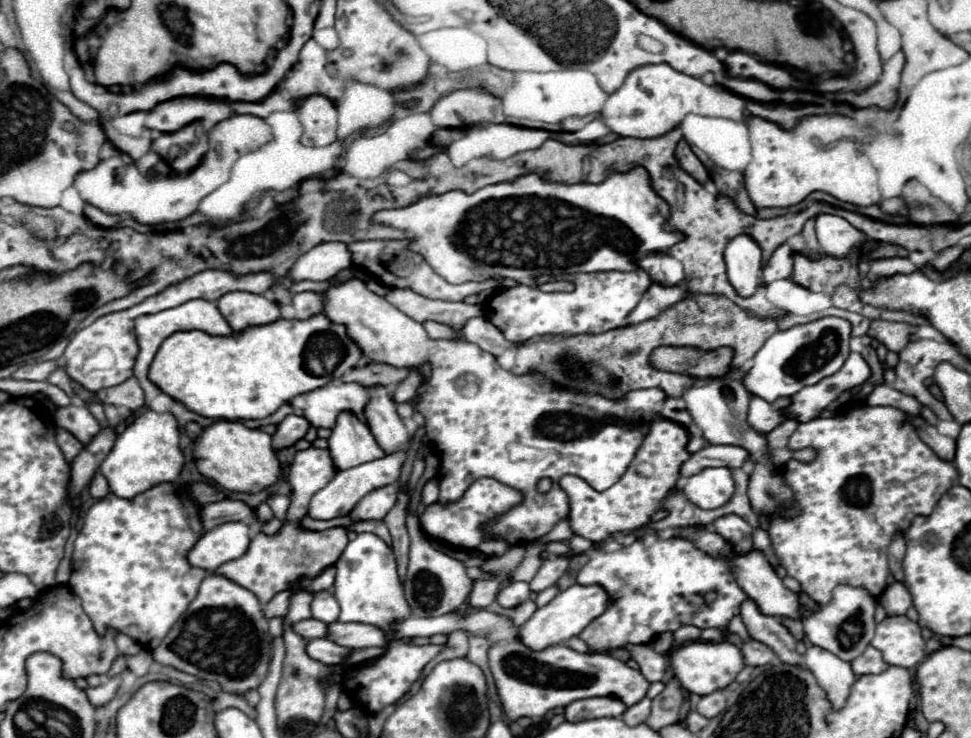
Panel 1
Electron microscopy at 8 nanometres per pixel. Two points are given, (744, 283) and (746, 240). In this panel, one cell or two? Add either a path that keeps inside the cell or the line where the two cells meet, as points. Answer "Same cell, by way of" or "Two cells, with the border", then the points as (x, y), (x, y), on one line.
Same cell, by way of (744, 262)

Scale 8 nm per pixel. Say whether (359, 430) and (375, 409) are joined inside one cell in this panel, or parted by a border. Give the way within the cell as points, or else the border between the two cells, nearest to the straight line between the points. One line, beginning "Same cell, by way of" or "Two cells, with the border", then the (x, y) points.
Two cells, with the border (366, 420), (377, 443), (386, 454)

